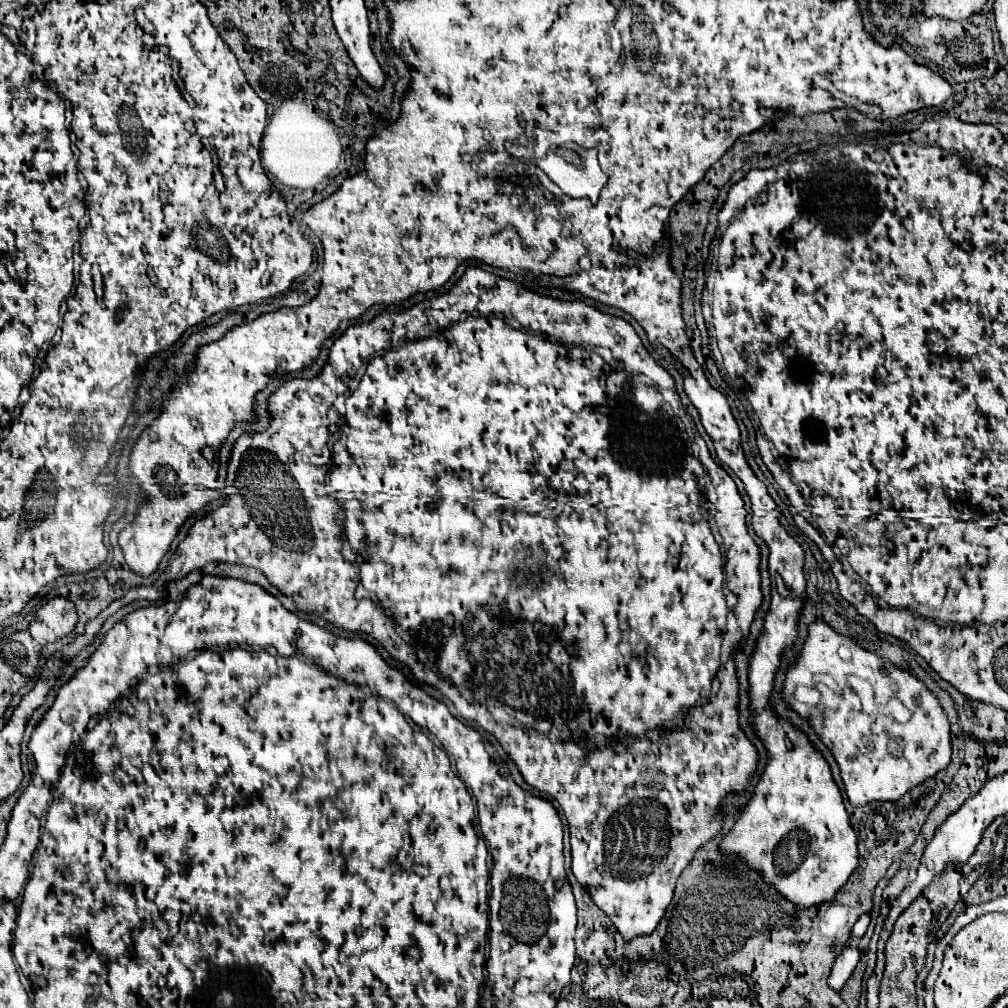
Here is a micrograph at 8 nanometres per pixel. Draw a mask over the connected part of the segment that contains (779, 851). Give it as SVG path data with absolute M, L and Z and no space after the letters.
M760 509L760 513L752 513L752 527L770 547L768 567L776 569L790 591L794 591L798 597L796 601L786 601L786 597L772 593L764 633L760 635L750 659L750 703L754 709L752 725L758 737L764 741L770 761L754 789L752 801L744 807L740 819L724 837L724 851L740 853L744 861L748 861L748 865L754 869L760 869L764 879L774 883L784 897L790 897L790 901L796 905L810 907L832 901L832 897L858 867L858 835L850 823L850 815L844 809L844 799L822 753L810 743L806 733L796 729L790 721L780 719L770 707L774 675L780 667L780 659L798 639L800 609L806 593L804 551L778 519L780 513L776 509Z

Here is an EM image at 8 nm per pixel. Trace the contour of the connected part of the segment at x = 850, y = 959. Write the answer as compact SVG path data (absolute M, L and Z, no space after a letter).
M850 943L846 944L844 951L837 957L828 979L828 985L836 991L840 991L844 987L844 983L848 981L848 977L854 973L858 961L860 961L861 952L851 947Z

